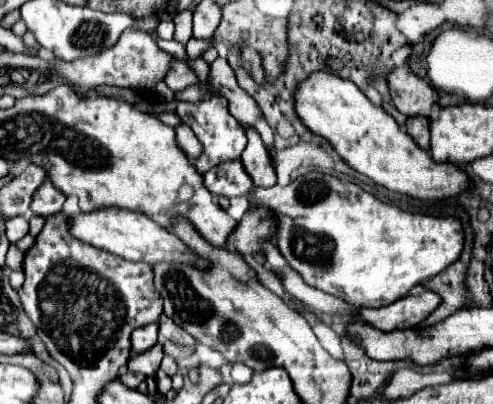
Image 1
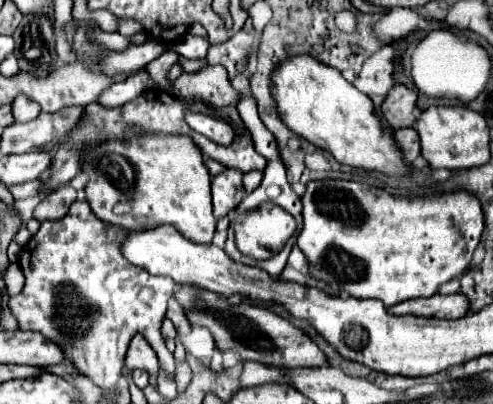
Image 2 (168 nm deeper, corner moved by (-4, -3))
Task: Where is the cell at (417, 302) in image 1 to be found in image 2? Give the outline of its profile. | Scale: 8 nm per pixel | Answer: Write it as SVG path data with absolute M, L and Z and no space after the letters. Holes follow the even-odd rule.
M435 294L431 298L413 298L389 308L395 316L425 316L425 318L463 318L469 312L469 300L463 294Z

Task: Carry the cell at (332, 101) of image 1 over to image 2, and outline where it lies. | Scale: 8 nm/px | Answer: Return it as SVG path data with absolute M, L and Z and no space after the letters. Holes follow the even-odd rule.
M297 54L285 58L283 64L275 68L271 84L277 114L297 136L331 152L341 164L377 170L389 176L407 174L409 168L399 156L399 148L395 148L393 132L387 126L381 126L383 122L375 114L371 98L347 82L339 70L321 64L309 54Z

